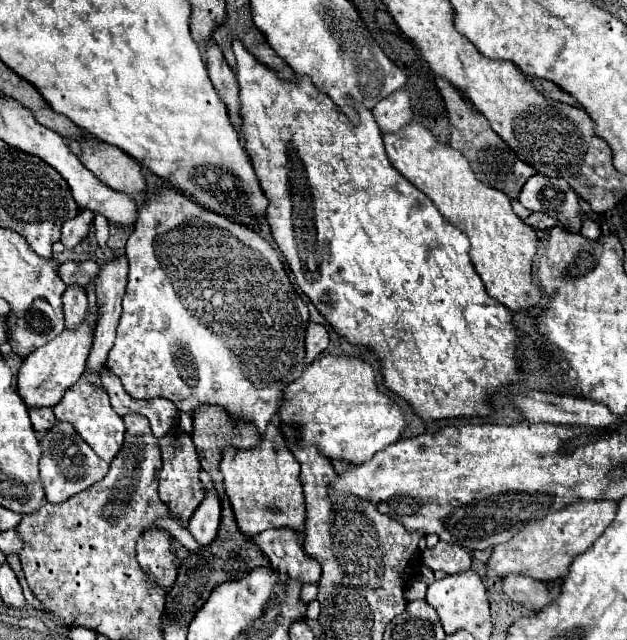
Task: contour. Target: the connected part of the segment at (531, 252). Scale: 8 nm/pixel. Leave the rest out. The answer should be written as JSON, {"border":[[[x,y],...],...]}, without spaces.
{"border":[[[411,122],[397,134],[383,134],[383,142],[393,168],[427,194],[449,224],[467,234],[471,242],[471,262],[487,294],[513,312],[535,306],[541,300],[541,290],[533,284],[531,268],[539,238],[535,230],[513,212],[509,196],[481,184],[465,156],[437,142],[421,124]]]}

